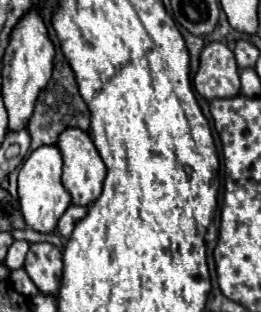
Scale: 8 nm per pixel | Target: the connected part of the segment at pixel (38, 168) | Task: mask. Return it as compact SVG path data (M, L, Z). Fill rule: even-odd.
M42 145L22 163L18 173L18 197L24 221L38 233L54 233L58 219L64 215L68 205L72 203L70 193L64 189L60 181L62 173L62 157L56 145Z

